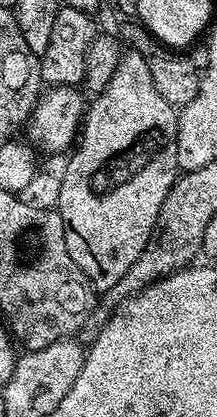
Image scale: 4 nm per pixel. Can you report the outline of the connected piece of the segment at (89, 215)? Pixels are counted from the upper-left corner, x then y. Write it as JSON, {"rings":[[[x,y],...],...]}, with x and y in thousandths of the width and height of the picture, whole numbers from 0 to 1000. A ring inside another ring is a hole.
{"rings":[[[594,122],[562,125],[512,199],[424,240],[382,273],[346,355],[313,369],[300,415],[276,417],[258,504],[290,525],[327,621],[410,662],[433,695],[512,698],[659,612],[751,477],[825,422],[820,264],[714,218],[687,137]],[[590,367],[705,367],[705,379],[645,396],[576,376]]]}

